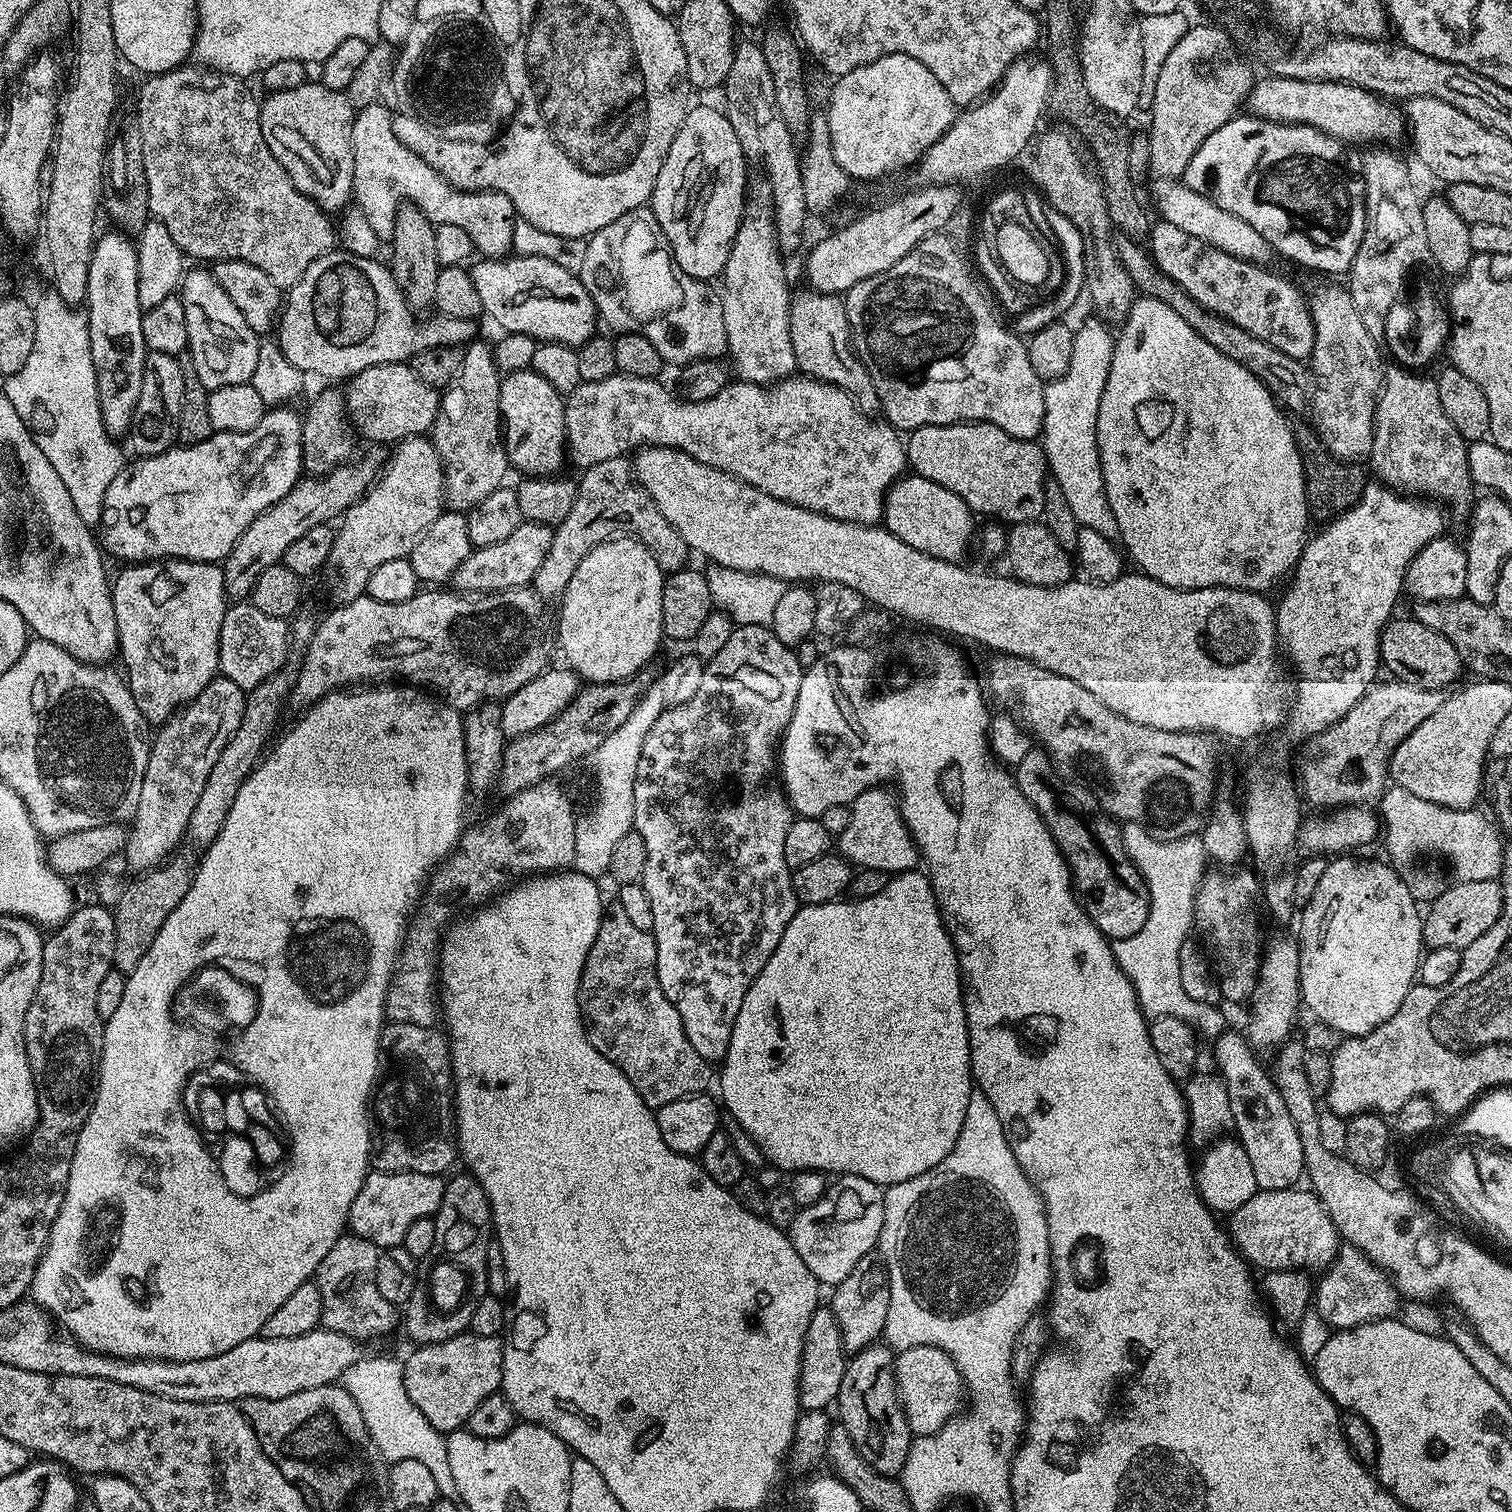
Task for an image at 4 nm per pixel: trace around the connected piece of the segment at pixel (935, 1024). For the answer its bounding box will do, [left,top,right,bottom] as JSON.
[718,870,974,1186]

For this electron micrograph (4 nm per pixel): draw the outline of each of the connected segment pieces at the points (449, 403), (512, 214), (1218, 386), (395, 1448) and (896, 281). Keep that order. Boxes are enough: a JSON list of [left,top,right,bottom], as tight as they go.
[[430,338,510,513],[352,103,518,258],[1096,294,1310,593],[342,1356,460,1500],[843,235,1046,440]]

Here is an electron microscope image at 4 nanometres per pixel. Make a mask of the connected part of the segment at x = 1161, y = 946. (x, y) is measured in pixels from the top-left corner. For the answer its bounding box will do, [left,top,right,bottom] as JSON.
[1111,822,1226,1042]

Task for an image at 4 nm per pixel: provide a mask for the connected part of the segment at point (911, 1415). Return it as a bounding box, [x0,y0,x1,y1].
[894,1346,966,1437]

